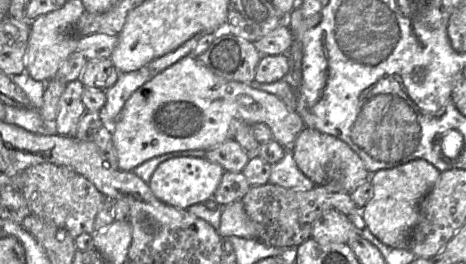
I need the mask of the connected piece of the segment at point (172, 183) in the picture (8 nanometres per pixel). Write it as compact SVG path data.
M173 157L157 166L148 182L148 186L159 200L186 210L193 204L203 203L213 197L224 171L221 165L204 157Z

